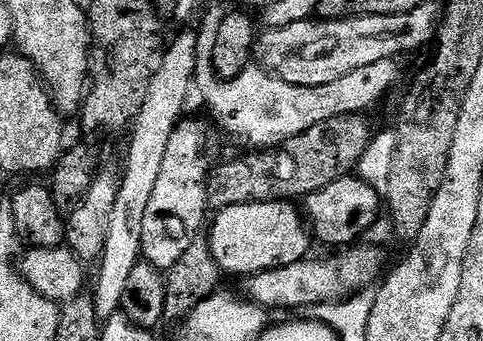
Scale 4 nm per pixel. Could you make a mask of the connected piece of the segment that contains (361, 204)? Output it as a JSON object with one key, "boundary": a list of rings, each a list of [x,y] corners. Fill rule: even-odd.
{"boundary":[[[349,175],[313,193],[307,198],[306,204],[306,217],[315,240],[319,244],[321,241],[324,245],[348,247],[355,242],[352,241],[355,237],[360,237],[367,229],[375,227],[380,209],[382,213],[382,193],[377,186],[364,181],[359,175]]]}

